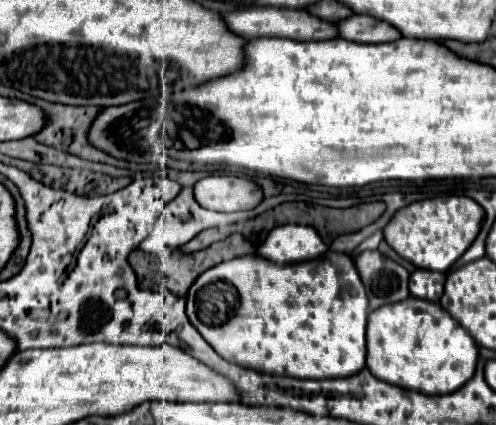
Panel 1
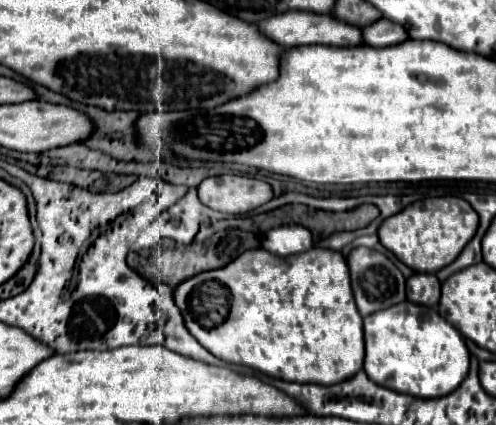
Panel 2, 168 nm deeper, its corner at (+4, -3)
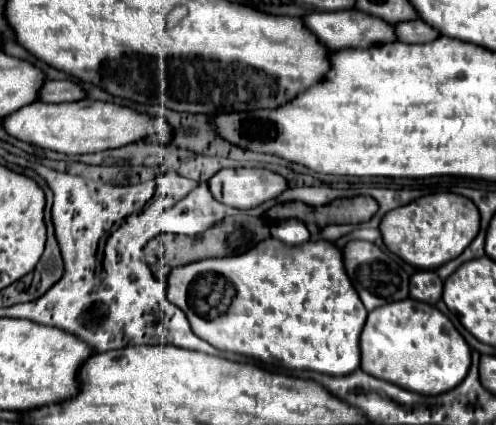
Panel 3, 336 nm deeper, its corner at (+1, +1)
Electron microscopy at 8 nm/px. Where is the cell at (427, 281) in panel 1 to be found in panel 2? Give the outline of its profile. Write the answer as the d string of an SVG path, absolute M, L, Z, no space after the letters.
M416 273L408 279L408 301L434 307L440 301L440 281L436 275Z

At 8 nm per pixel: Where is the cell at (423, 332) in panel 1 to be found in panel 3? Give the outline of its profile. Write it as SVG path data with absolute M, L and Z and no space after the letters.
M411 297L373 309L361 333L361 369L423 395L451 391L467 375L471 349L453 323L433 305Z

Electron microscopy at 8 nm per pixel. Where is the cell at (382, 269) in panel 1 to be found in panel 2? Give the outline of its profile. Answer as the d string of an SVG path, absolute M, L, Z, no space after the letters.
M356 247L356 249L352 249L352 253L348 255L346 261L348 261L348 269L350 269L352 293L354 293L354 299L356 299L356 305L358 305L358 311L362 317L366 317L374 311L398 305L406 299L404 275L384 253L378 253L368 247Z

